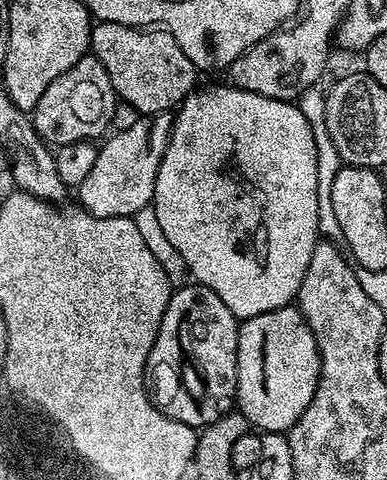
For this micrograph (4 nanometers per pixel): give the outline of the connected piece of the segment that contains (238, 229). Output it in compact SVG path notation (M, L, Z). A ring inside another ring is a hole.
M233 84L226 86L210 86L207 90L195 89L182 105L177 107L176 117L172 122L168 148L160 160L160 168L156 172L154 185L154 201L152 203L160 228L168 241L180 252L187 264L189 277L195 283L220 296L224 304L234 313L235 318L245 320L252 316L260 316L264 312L272 312L281 306L289 306L298 297L298 289L304 280L304 272L308 272L308 260L312 260L312 252L319 244L318 233L318 169L316 168L316 140L312 136L312 128L293 101L285 102L268 96L260 96L256 92L248 92Z

